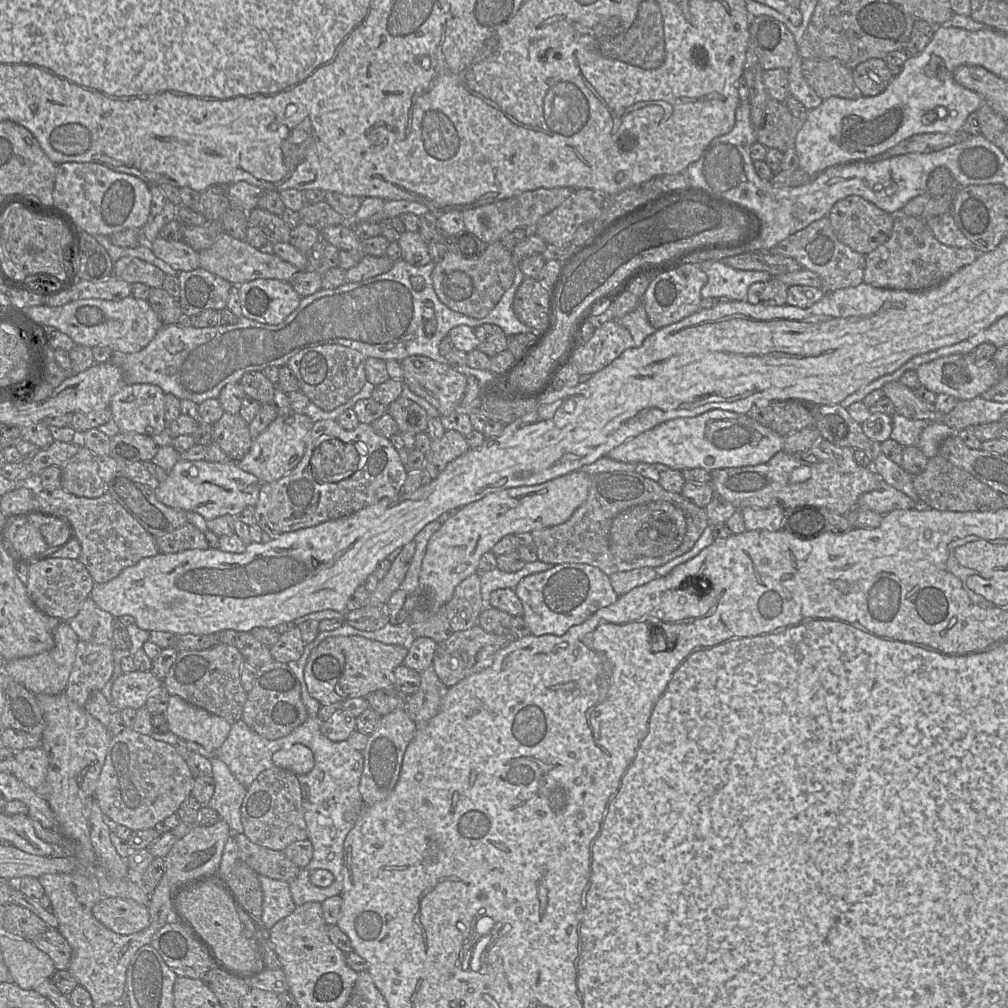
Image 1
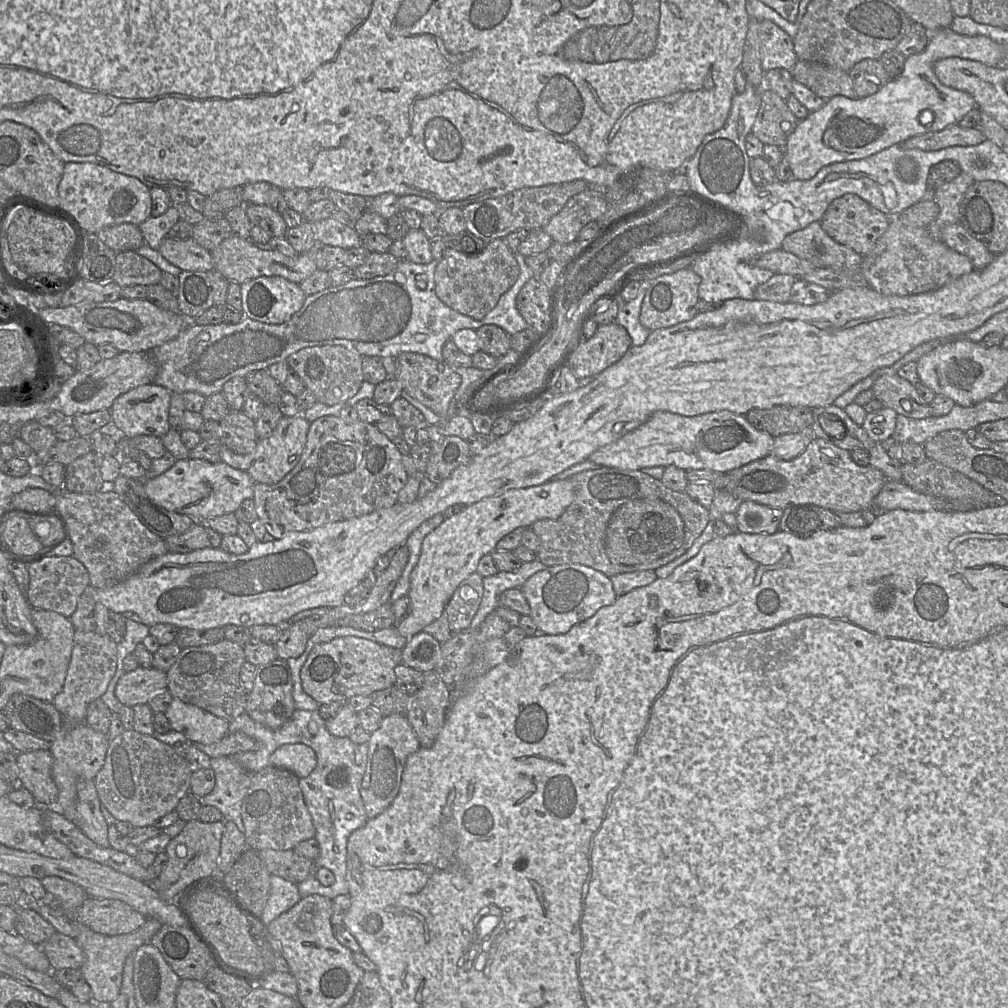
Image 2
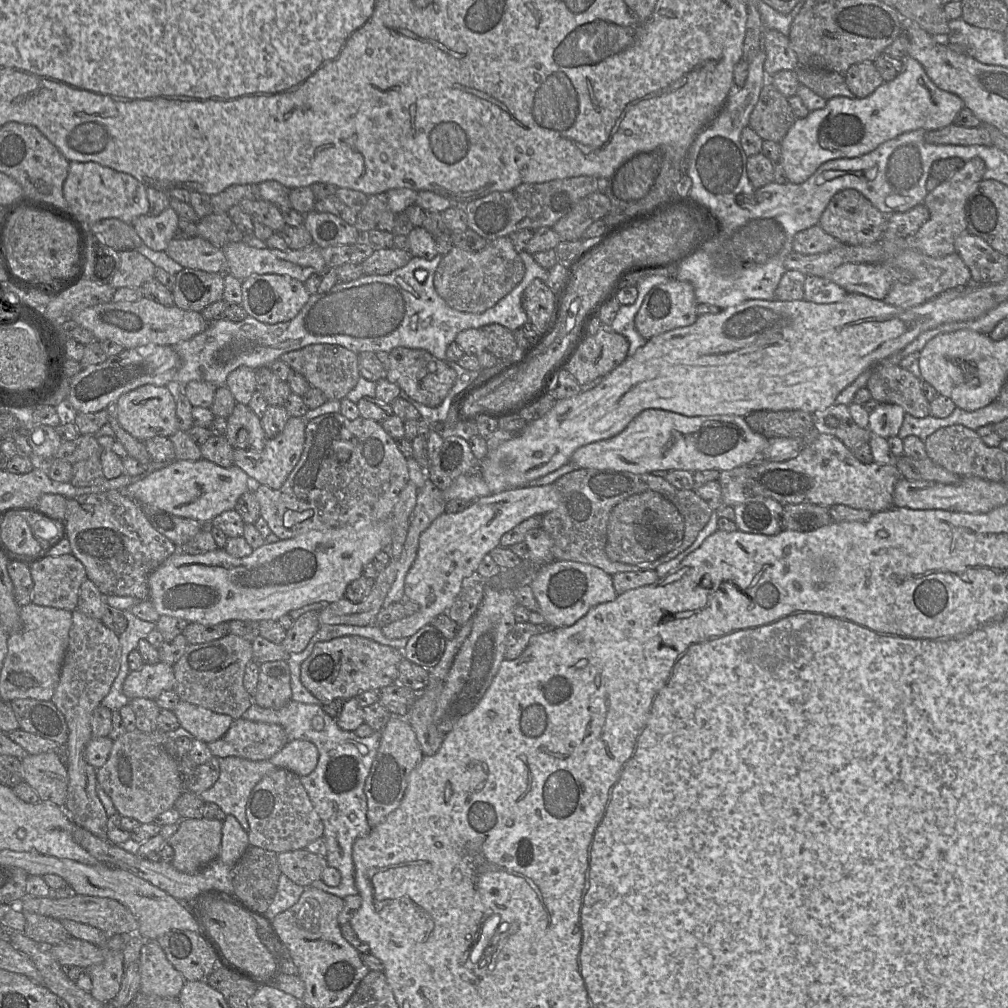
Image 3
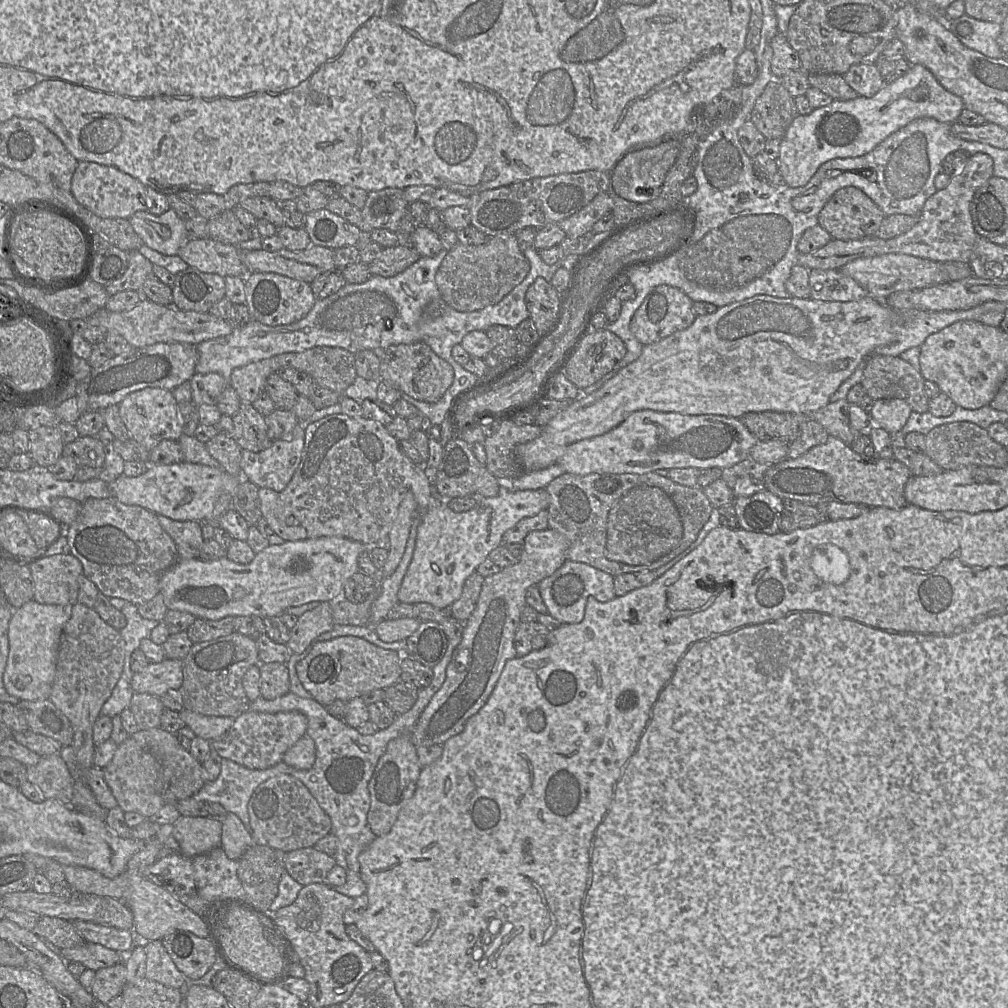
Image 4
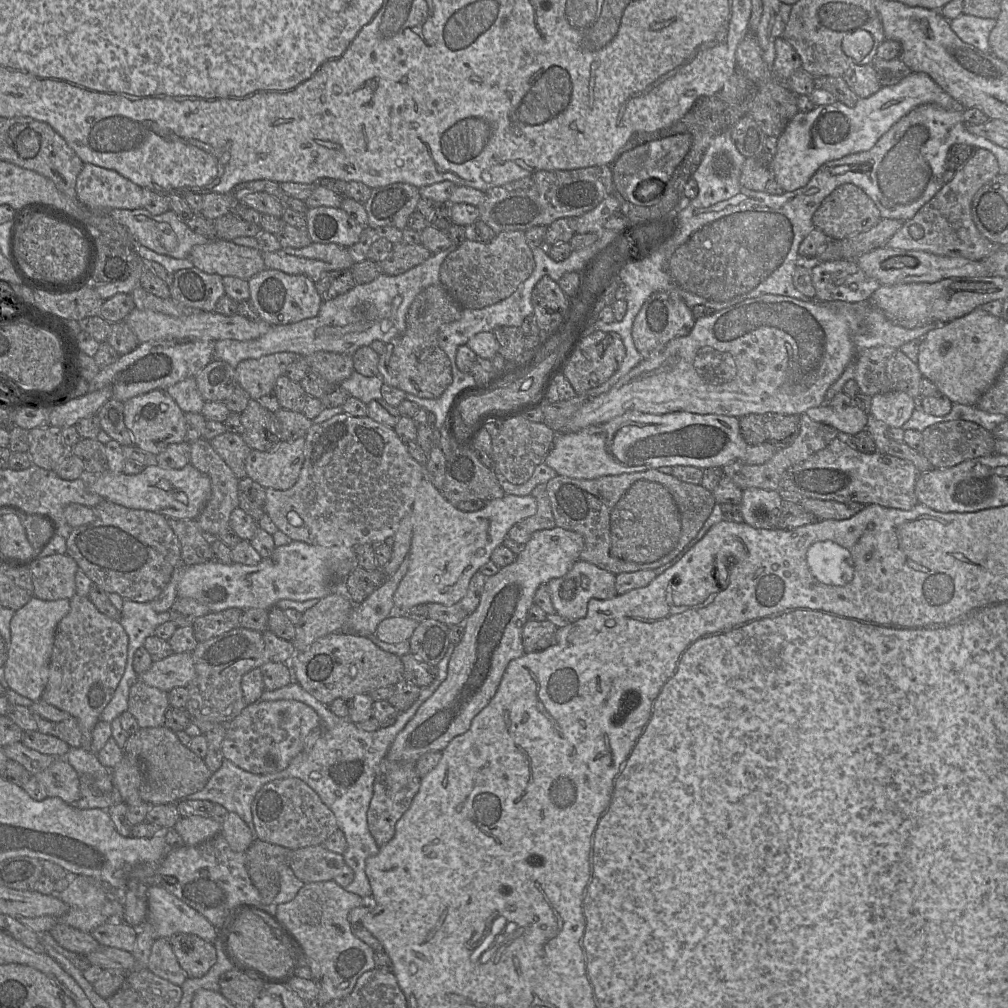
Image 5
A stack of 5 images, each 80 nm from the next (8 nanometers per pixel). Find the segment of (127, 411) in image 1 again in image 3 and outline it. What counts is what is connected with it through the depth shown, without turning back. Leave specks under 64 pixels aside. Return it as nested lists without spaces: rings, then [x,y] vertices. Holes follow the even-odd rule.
[[[143,385],[131,390],[116,401],[112,408],[120,426],[135,439],[145,442],[154,437],[170,437],[177,430],[176,403],[172,385]]]

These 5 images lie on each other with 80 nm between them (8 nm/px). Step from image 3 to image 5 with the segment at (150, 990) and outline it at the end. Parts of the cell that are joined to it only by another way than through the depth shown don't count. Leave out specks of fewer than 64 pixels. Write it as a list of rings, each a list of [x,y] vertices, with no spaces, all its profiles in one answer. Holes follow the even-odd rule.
[[[156,938],[148,961],[148,969],[155,975],[181,986],[187,975],[173,952],[169,939]]]

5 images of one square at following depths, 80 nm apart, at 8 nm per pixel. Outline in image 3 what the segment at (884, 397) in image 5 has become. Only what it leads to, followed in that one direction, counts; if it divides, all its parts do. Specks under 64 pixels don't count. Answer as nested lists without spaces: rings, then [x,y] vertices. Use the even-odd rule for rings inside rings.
[[[879,404],[869,413],[868,430],[885,439],[897,436],[905,416],[904,409],[897,404]]]

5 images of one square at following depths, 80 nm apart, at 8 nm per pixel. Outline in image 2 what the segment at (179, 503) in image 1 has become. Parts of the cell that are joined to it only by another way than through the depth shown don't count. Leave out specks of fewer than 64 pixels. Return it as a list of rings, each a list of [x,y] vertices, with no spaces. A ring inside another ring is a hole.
[[[201,459],[177,460],[161,475],[144,483],[149,499],[164,509],[191,517],[195,522],[234,513],[245,499],[253,499],[255,482],[244,471],[224,462],[211,463]]]

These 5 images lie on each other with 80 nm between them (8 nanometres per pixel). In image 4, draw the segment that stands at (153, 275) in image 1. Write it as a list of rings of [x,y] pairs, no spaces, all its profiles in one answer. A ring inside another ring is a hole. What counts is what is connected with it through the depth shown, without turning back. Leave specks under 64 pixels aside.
[[[138,250],[129,252],[129,265],[124,275],[105,286],[109,296],[121,291],[140,291],[143,283],[153,274],[153,263],[145,258]]]

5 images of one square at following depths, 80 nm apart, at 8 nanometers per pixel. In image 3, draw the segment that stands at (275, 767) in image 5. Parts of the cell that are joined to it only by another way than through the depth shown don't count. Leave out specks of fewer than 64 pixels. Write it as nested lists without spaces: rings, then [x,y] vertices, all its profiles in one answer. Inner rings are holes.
[[[239,718],[233,721],[220,739],[208,743],[207,746],[217,758],[234,756],[264,761],[269,760],[288,742],[283,727],[278,724]]]

